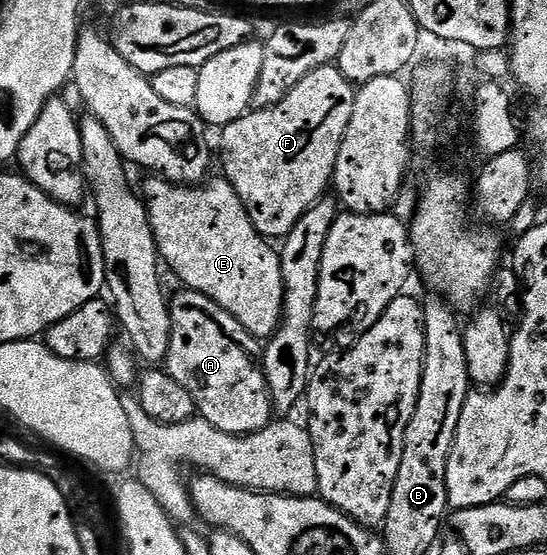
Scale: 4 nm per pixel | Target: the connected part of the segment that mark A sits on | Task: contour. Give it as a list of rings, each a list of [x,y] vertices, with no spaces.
[[[180,289],[176,296],[171,296],[168,313],[170,349],[166,360],[166,372],[190,393],[199,418],[210,421],[214,429],[231,435],[249,435],[273,422],[272,399],[268,395],[268,386],[258,362],[258,343],[249,331],[233,315],[226,313],[222,305],[210,301],[210,297],[206,297],[200,291]]]

